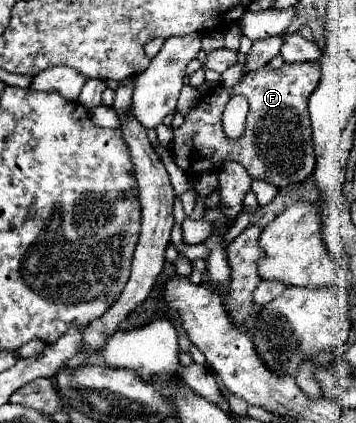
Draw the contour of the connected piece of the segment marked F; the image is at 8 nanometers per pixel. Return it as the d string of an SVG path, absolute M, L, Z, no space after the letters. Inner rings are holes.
M298 62L284 64L278 70L262 66L248 72L232 90L218 86L210 94L202 94L198 104L186 114L184 124L174 130L174 162L186 174L202 174L218 168L224 160L236 160L250 172L252 178L264 178L278 188L310 178L316 160L308 118L308 98L318 82L318 64ZM232 94L242 94L250 104L244 134L236 140L230 140L222 128L222 112Z

